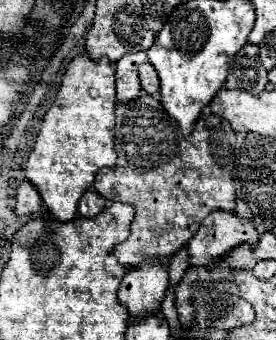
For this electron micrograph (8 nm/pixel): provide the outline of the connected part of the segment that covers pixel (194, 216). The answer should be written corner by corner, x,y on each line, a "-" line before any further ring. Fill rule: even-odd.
144,90
138,98
130,102
116,102
116,154
118,162
114,168
100,168
94,180
94,190
106,200
128,202
136,208
130,236
124,244
114,246
114,254
120,264
126,268
138,266
144,260
162,260
168,262
170,256
188,244
188,240
196,234
200,222
212,210
236,210
236,192
232,178
232,162
234,162
234,144
236,134
232,126
210,108
204,108
200,118
194,124
190,136
184,136
178,122
166,114
162,102
154,96
148,96

